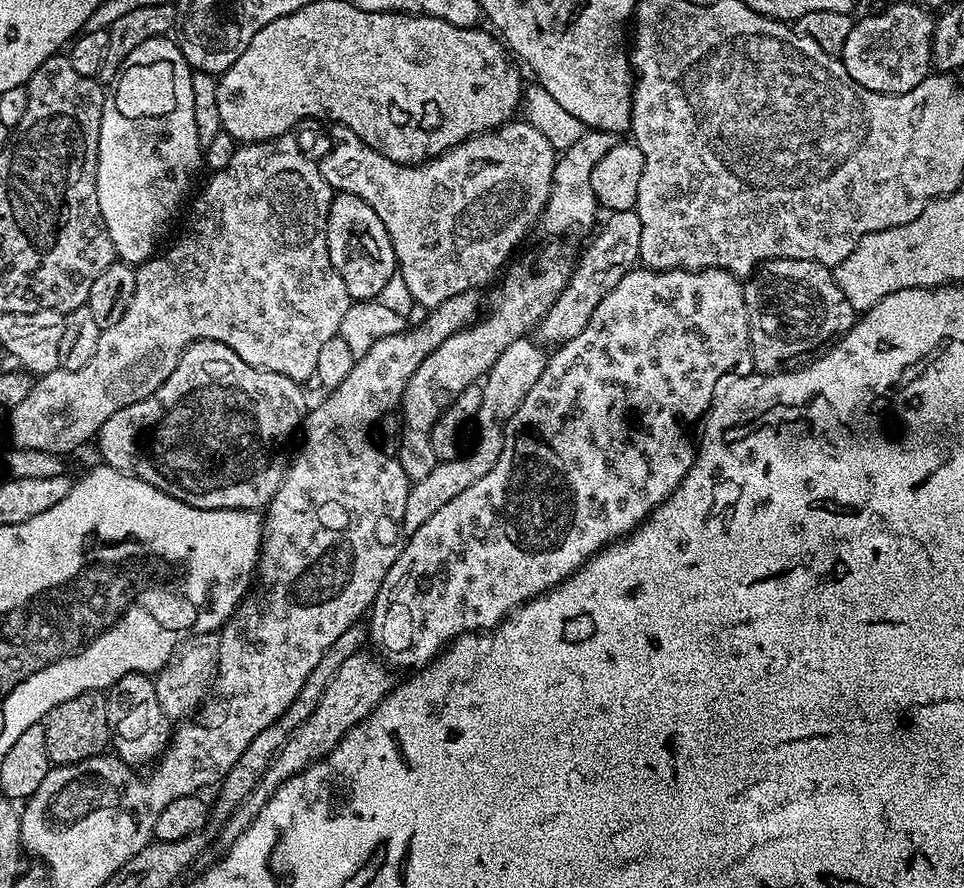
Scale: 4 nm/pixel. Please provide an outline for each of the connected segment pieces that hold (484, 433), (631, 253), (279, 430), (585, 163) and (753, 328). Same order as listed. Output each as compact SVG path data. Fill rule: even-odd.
M525 338L518 342L510 342L502 354L498 354L498 362L490 366L487 376L483 377L480 393L482 406L478 406L474 417L474 425L480 433L476 436L476 445L465 451L456 460L441 460L434 466L434 471L421 480L415 481L408 489L406 498L406 514L404 515L403 531L412 533L431 518L441 506L446 506L450 498L458 498L466 486L474 486L478 478L490 474L494 470L494 462L502 454L504 445L504 426L506 421L522 406L522 398L530 392L530 386L542 378L542 370L548 364L549 353L535 339Z
M636 211L614 212L607 217L609 220L604 225L599 225L600 233L588 244L588 249L584 253L579 253L572 269L572 277L566 282L562 294L546 310L546 314L540 319L538 325L538 340L541 345L559 346L570 342L570 338L578 338L590 322L590 314L598 310L598 302L622 282L622 278L627 272L631 272L637 267L640 259L640 243L642 242L642 222L638 218Z
M195 340L190 347L184 351L182 358L176 366L174 372L150 394L148 398L137 404L122 406L100 427L98 441L100 440L100 457L103 463L111 468L117 468L127 476L137 476L142 478L142 482L150 482L158 490L178 498L195 508L246 508L249 510L267 509L269 502L274 498L278 486L282 486L284 473L286 471L286 456L284 460L284 451L288 448L288 443L297 435L302 421L306 415L306 409L309 407L310 400L306 395L305 385L294 378L286 378L286 374L277 372L268 372L265 368L255 368L250 366L250 362L242 362L230 346L222 346L222 342L213 340Z
M593 128L586 130L578 142L557 155L550 186L550 198L538 221L539 231L544 231L545 237L568 238L564 236L578 231L579 228L588 228L592 223L593 225L597 223L598 205L594 186L590 186L590 174L594 174L594 166L602 162L602 157L620 143L622 143L621 133Z
M809 260L764 261L747 277L744 284L744 301L748 319L750 364L755 371L765 374L783 369L787 360L796 360L807 352L815 353L823 349L829 342L847 334L858 319L858 313L852 309L850 302L846 302L846 294L842 294L833 269L829 265Z

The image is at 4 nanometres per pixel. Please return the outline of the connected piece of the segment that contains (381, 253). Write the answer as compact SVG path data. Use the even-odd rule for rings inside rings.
M336 192L330 202L326 238L330 262L334 262L334 270L342 274L349 297L353 301L375 301L386 282L398 272L398 265L390 234L386 234L386 226L382 226L382 218L374 214L370 202L362 202L362 198L354 194Z

